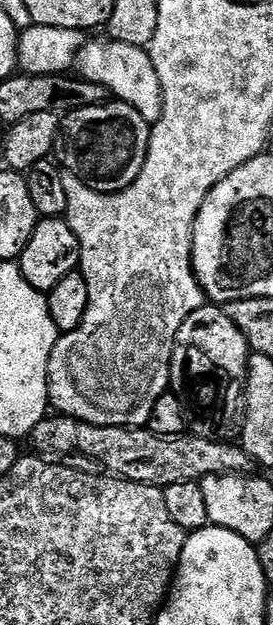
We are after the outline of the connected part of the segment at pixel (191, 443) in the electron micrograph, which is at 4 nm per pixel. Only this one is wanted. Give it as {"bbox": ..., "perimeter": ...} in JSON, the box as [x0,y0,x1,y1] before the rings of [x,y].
{"bbox":[31,413,250,489],"perimeter":[[[57,413],[35,425],[31,442],[38,456],[86,455],[102,463],[105,466],[102,468],[114,476],[162,489],[180,483],[196,483],[209,475],[240,475],[250,470],[250,455],[236,442],[208,438],[192,433],[156,435],[154,431],[139,427],[100,427]]]}

